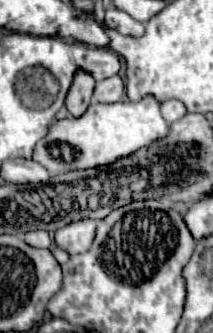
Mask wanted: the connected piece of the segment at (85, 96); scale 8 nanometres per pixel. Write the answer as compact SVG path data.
M76 71L74 73L70 91L66 95L66 107L68 107L70 115L80 117L86 111L86 107L92 101L94 85L96 85L96 79L88 71Z

